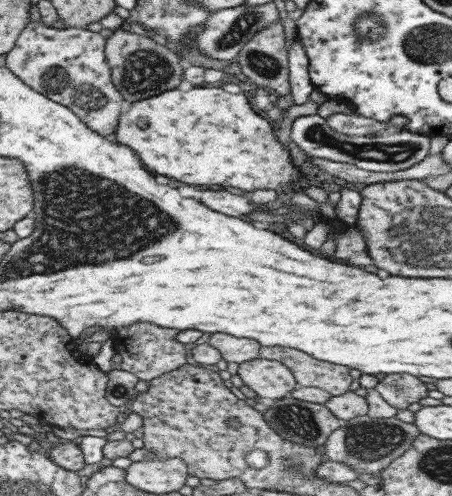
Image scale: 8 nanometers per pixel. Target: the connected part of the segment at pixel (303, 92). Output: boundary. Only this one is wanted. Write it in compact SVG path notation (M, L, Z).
M293 41L288 52L290 61L290 95L295 105L302 105L310 100L310 94L314 90L309 77L309 60L305 53L305 45L301 41Z

